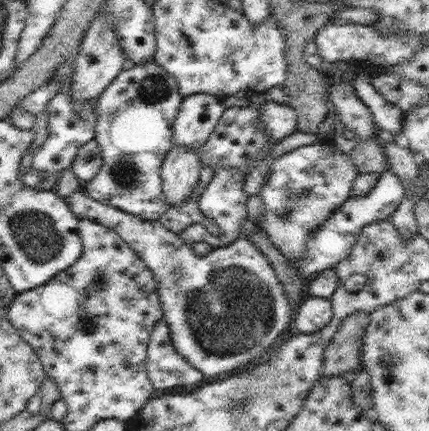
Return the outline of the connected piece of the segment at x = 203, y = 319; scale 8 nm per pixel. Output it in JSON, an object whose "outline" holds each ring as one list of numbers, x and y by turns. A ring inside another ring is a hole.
{"outline":[[83,188,76,190,76,192,72,192,72,194,70,194,70,198,65,200,65,202,68,204,68,207,72,209,72,212,75,214,75,217,78,218,78,221,82,221,83,219,91,219,110,228,111,230,114,230,120,238,124,240,124,242,127,242,131,248,135,250,135,253,139,256,139,258,148,265,148,268,150,268,150,270,154,273,154,278,158,285,163,317,168,323,171,332,171,339,175,349,184,358,186,358,190,364,193,364,196,369,201,370,205,377,218,376,218,374,224,374,224,372,237,372,247,366,250,366,252,363,260,360,266,352,273,347,275,341,290,329,292,325,292,318,290,317,291,307,289,306,288,298,286,296,286,292,284,292,282,283,280,283,280,280,276,277,274,268,270,265,266,255,264,255,264,253,262,253,262,251,260,251,260,249,258,249,250,240,239,237,236,241,232,242,232,244,222,247,214,247,207,255,198,256,194,253,192,246,180,237,180,234,164,229,164,226,162,226,160,221,146,221,141,217,134,216,133,214,128,214,123,210,114,208,114,206,109,206,103,204,102,202,93,200,86,194]]}

